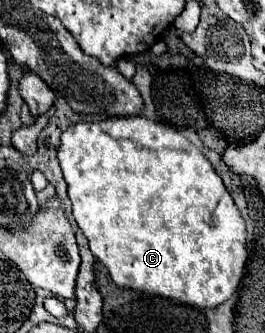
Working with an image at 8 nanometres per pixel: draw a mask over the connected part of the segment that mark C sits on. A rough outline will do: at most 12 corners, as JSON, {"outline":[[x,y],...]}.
{"outline":[[142,114],[58,147],[118,287],[222,305],[246,223],[182,133]]}

